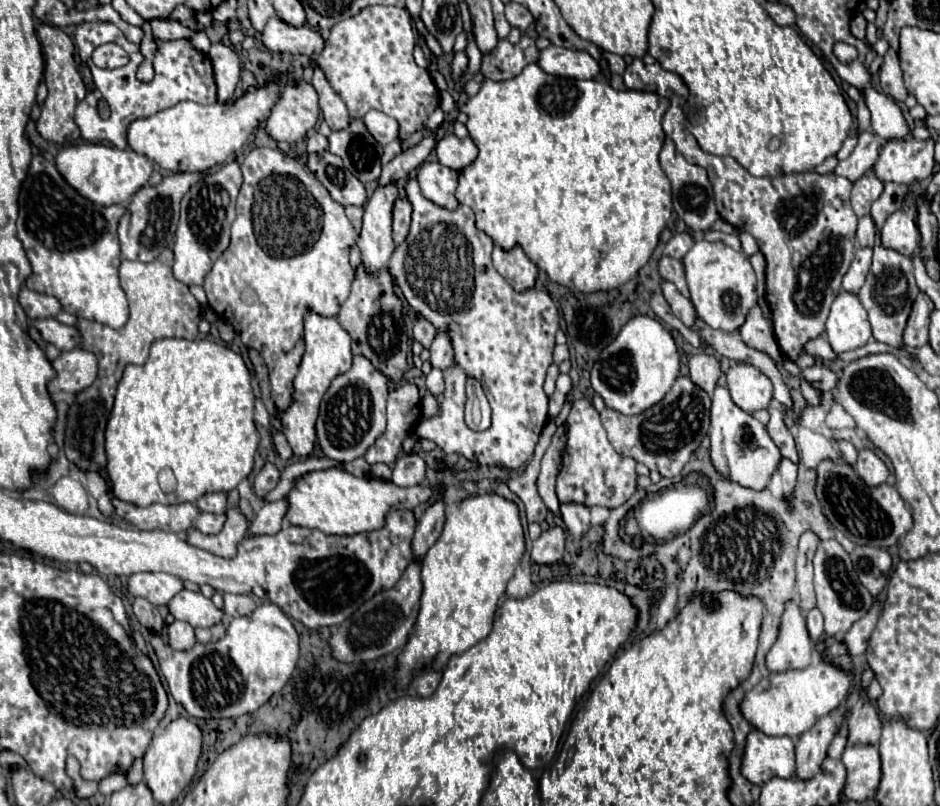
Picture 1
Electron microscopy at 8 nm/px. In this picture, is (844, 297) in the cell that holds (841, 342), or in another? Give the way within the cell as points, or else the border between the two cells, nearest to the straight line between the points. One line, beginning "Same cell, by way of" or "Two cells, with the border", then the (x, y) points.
Same cell, by way of (846, 331), (850, 320)

